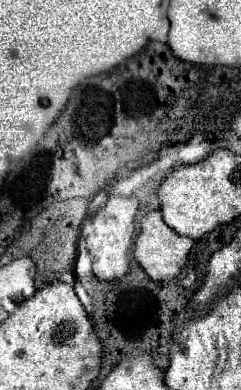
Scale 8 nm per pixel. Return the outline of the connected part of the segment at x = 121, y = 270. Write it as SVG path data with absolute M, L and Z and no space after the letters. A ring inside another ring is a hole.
M110 193L104 207L100 207L94 217L88 221L82 237L86 241L88 253L92 255L92 271L100 281L112 281L124 277L128 273L132 237L134 237L134 215L138 211L136 197L124 197L118 193Z

